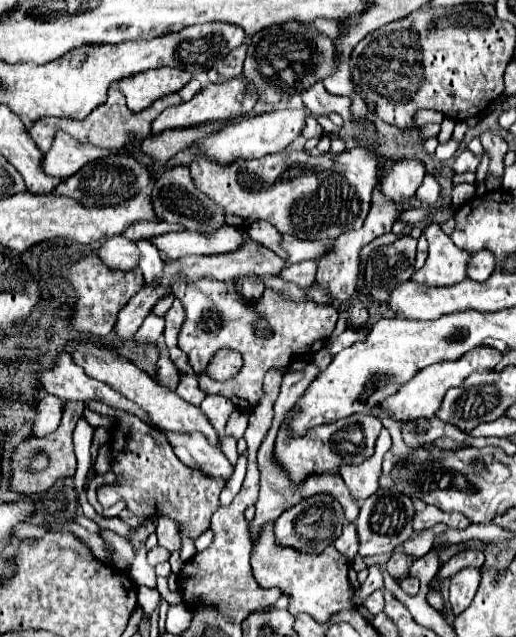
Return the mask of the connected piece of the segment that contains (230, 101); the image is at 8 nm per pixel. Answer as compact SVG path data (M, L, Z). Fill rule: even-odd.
M233 78L221 84L207 84L195 98L191 98L189 102L183 102L179 106L167 108L163 110L151 124L151 136L157 136L165 130L177 130L177 128L197 128L209 122L223 122L223 120L231 120L239 114L241 110L241 102L245 98L245 82L241 78Z

